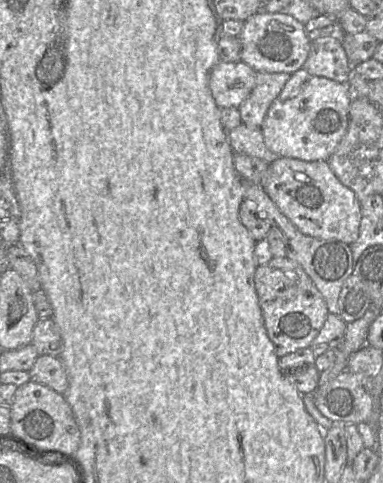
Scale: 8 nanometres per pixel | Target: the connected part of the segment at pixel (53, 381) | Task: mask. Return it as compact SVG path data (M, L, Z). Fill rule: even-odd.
M39 355L29 371L30 380L50 387L59 394L68 388L68 378L59 357Z

